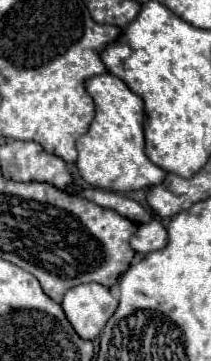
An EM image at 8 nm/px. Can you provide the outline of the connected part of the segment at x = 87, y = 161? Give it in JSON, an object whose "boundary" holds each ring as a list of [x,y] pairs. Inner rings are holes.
{"boundary":[[[101,73],[85,81],[85,89],[95,103],[95,119],[89,131],[77,139],[79,175],[93,187],[129,193],[143,187],[159,185],[165,171],[149,161],[143,139],[143,101],[119,77]]]}

